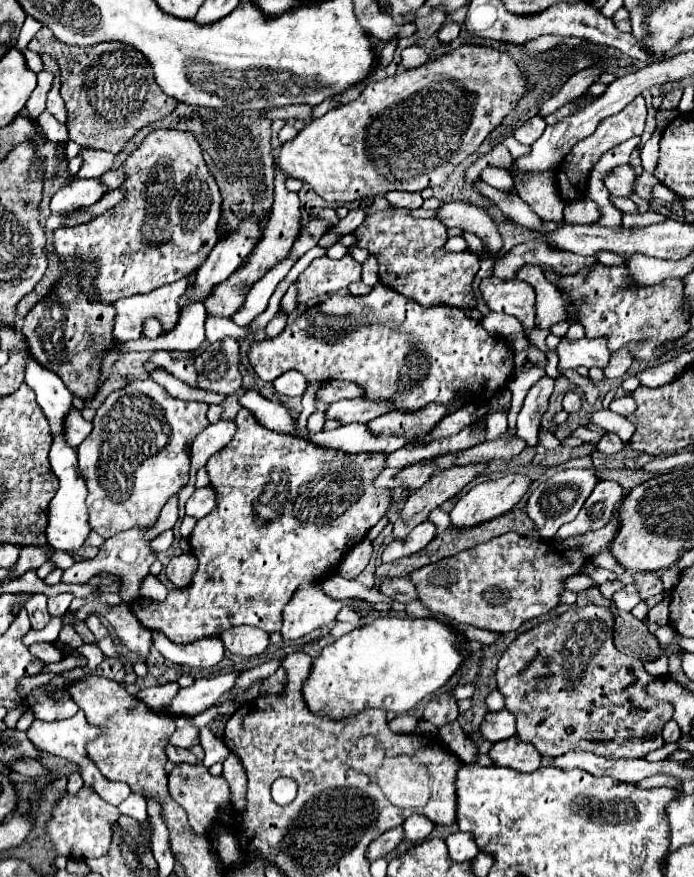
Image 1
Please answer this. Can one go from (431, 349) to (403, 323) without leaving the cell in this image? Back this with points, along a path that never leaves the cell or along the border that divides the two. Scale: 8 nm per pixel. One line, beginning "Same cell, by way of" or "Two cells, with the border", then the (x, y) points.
Same cell, by way of (423, 330)

